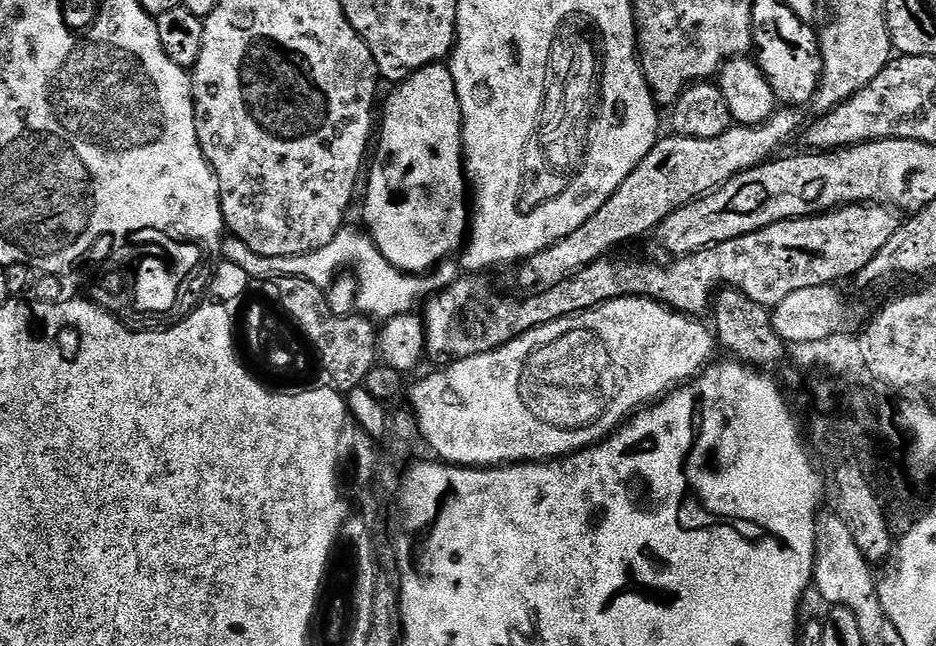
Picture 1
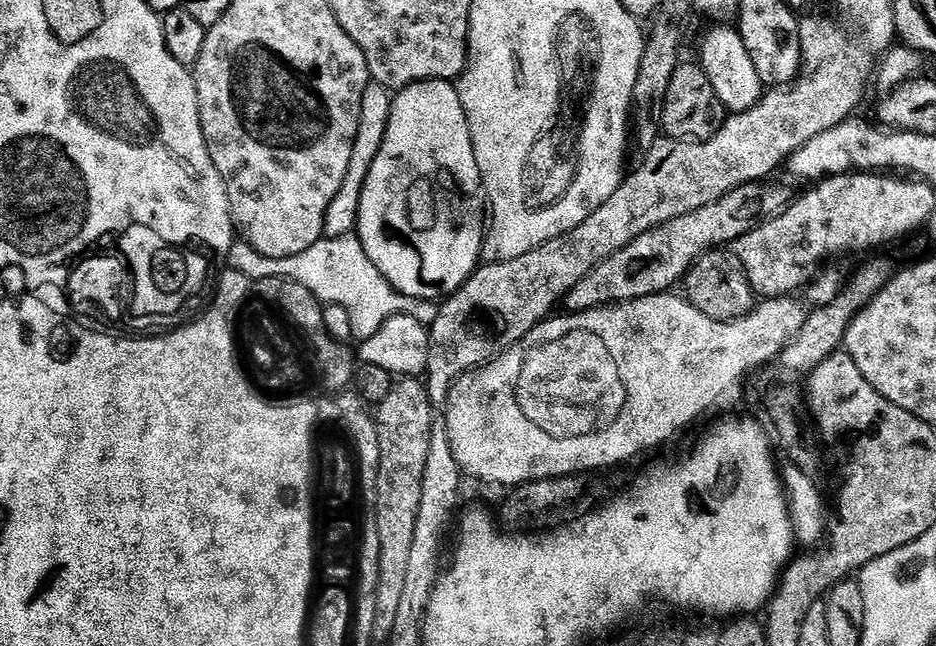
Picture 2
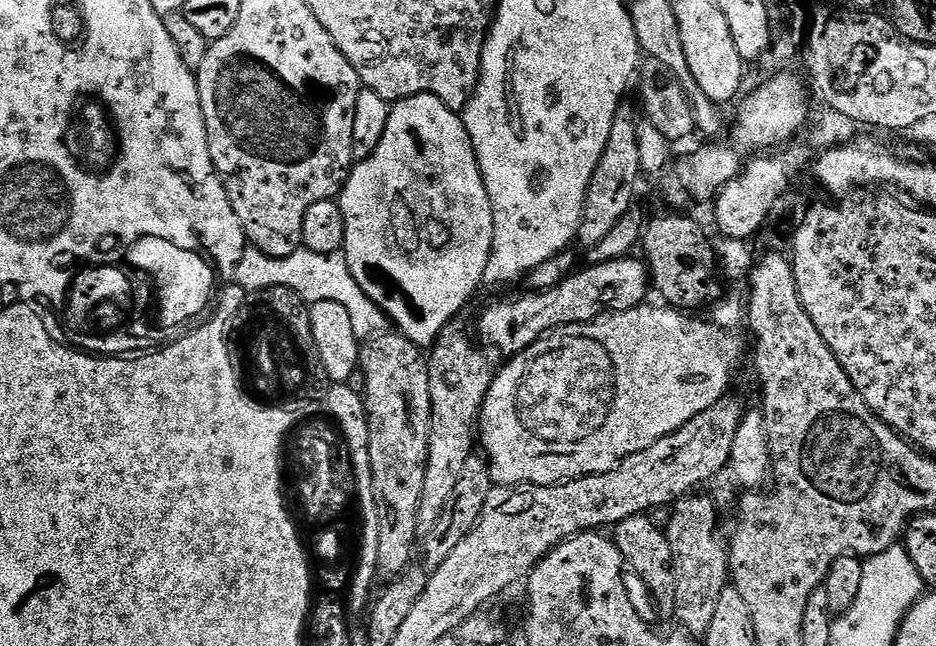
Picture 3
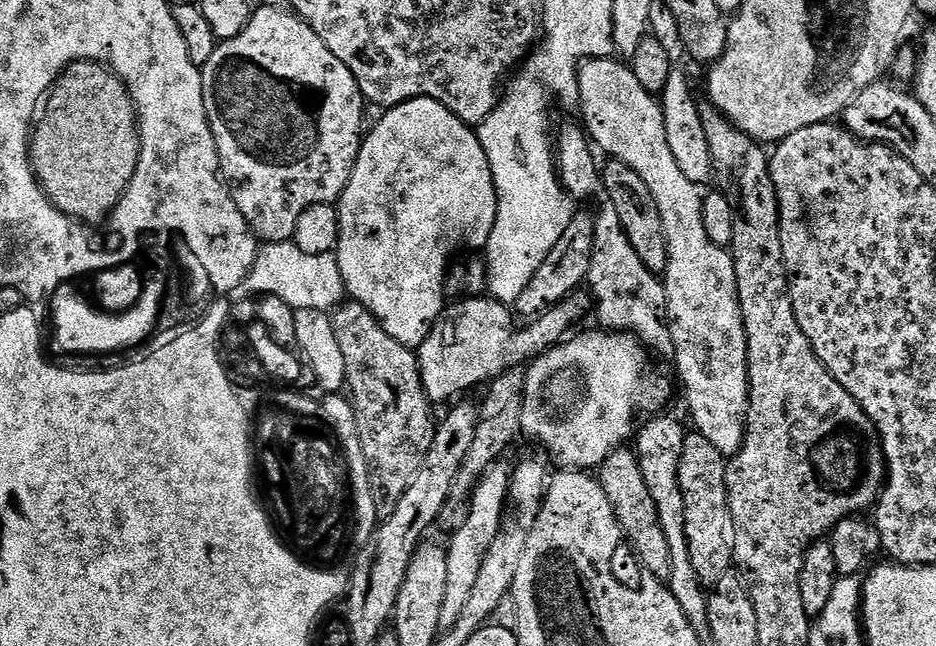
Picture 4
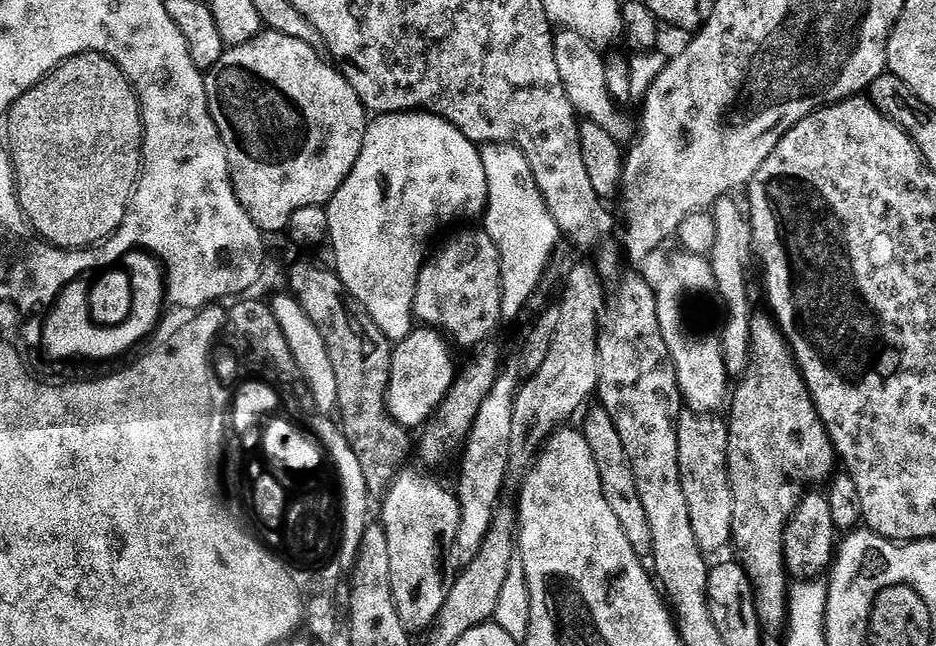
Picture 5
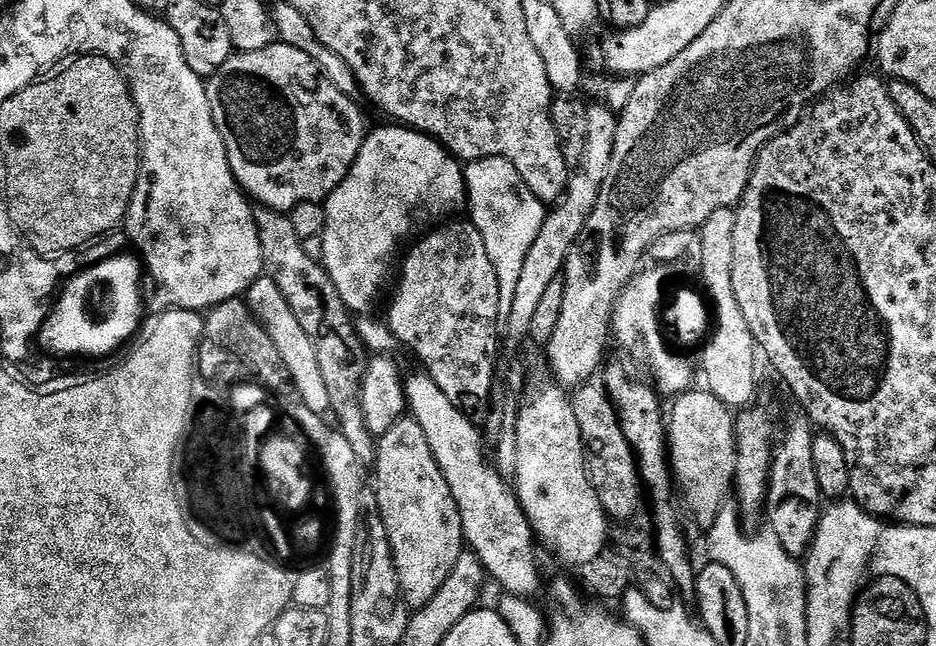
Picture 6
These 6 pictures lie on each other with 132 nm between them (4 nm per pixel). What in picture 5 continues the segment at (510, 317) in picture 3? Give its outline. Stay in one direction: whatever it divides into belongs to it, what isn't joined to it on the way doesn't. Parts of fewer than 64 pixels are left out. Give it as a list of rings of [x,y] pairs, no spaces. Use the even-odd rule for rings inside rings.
[[[416,326],[407,338],[393,347],[388,383],[388,412],[404,428],[423,429],[436,412],[436,407],[446,398],[450,386],[456,381],[458,364],[452,361],[452,352],[447,343],[449,344],[449,341],[437,329]]]

